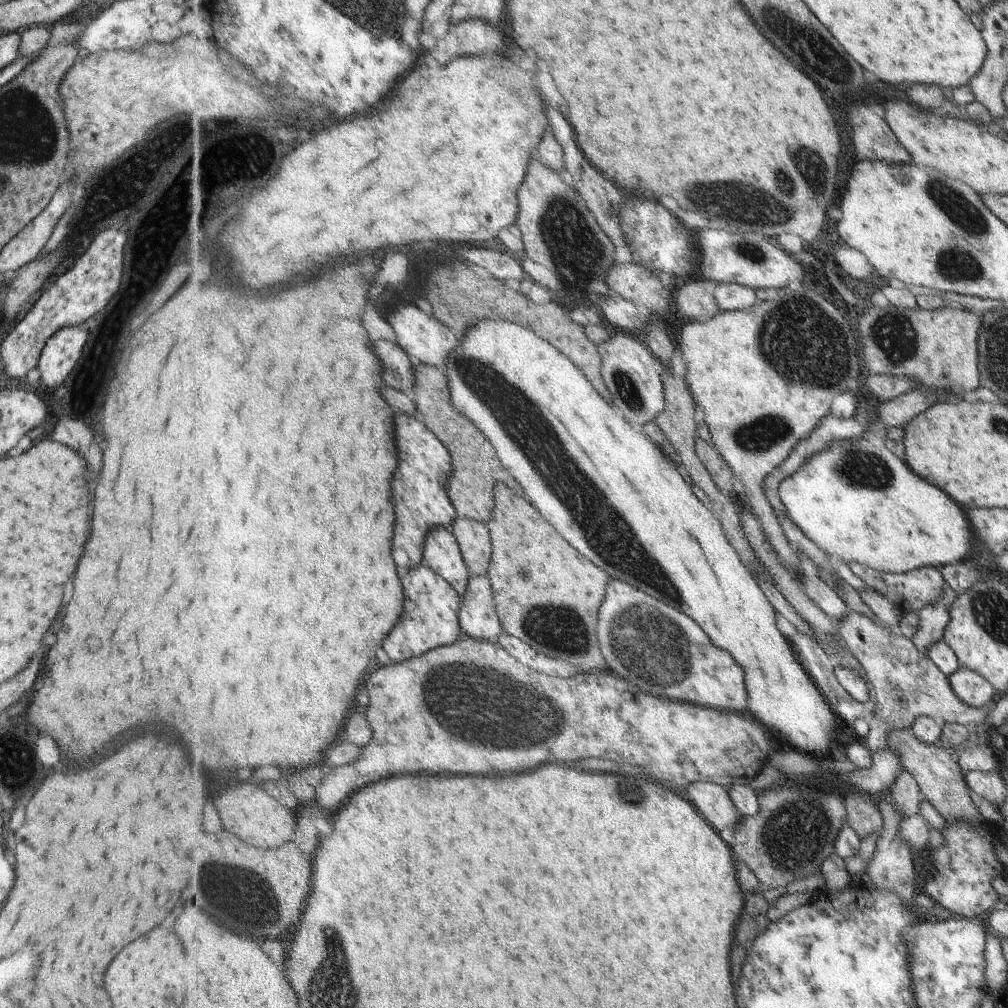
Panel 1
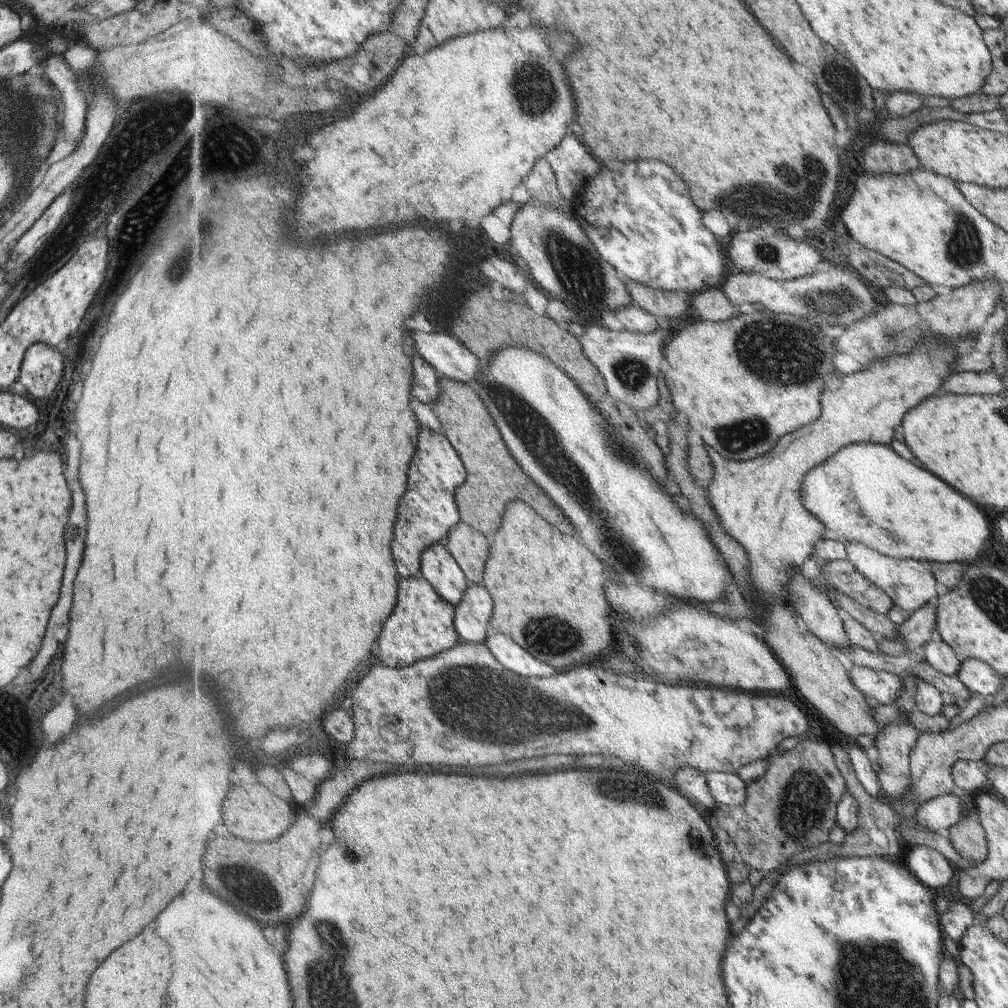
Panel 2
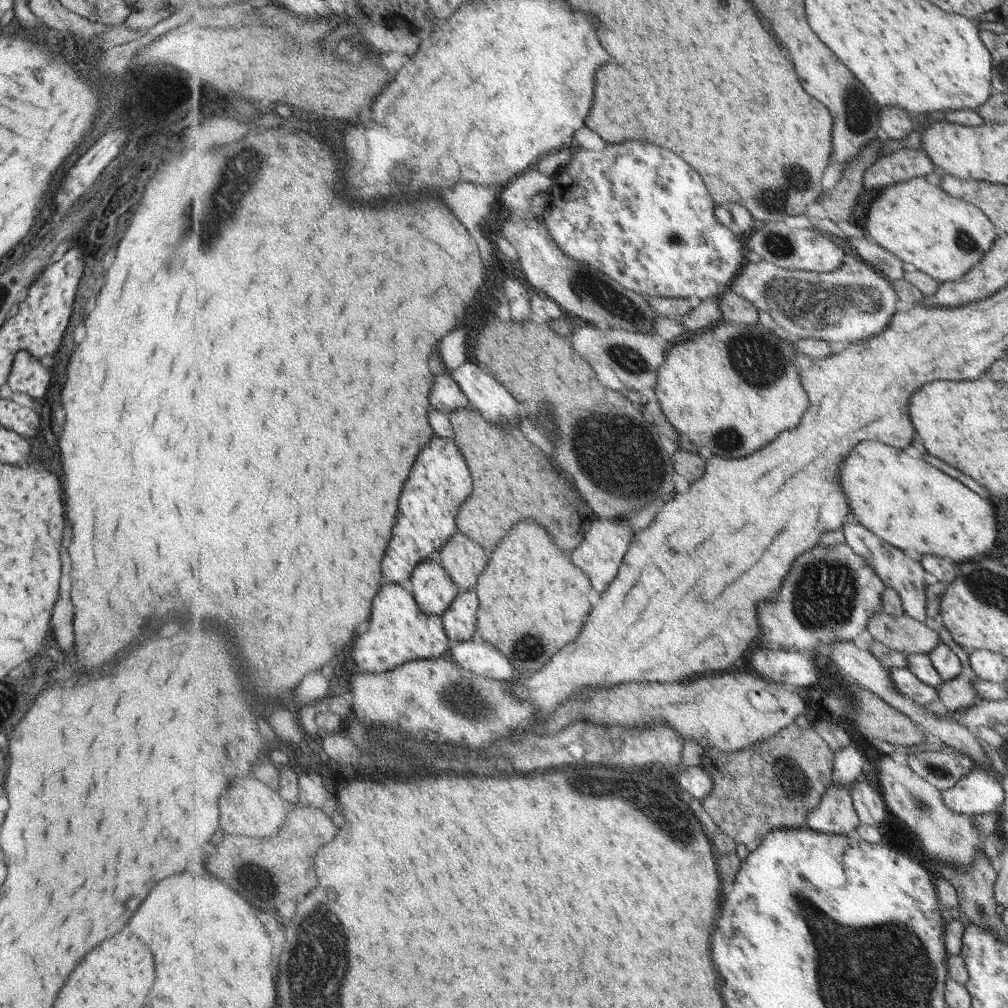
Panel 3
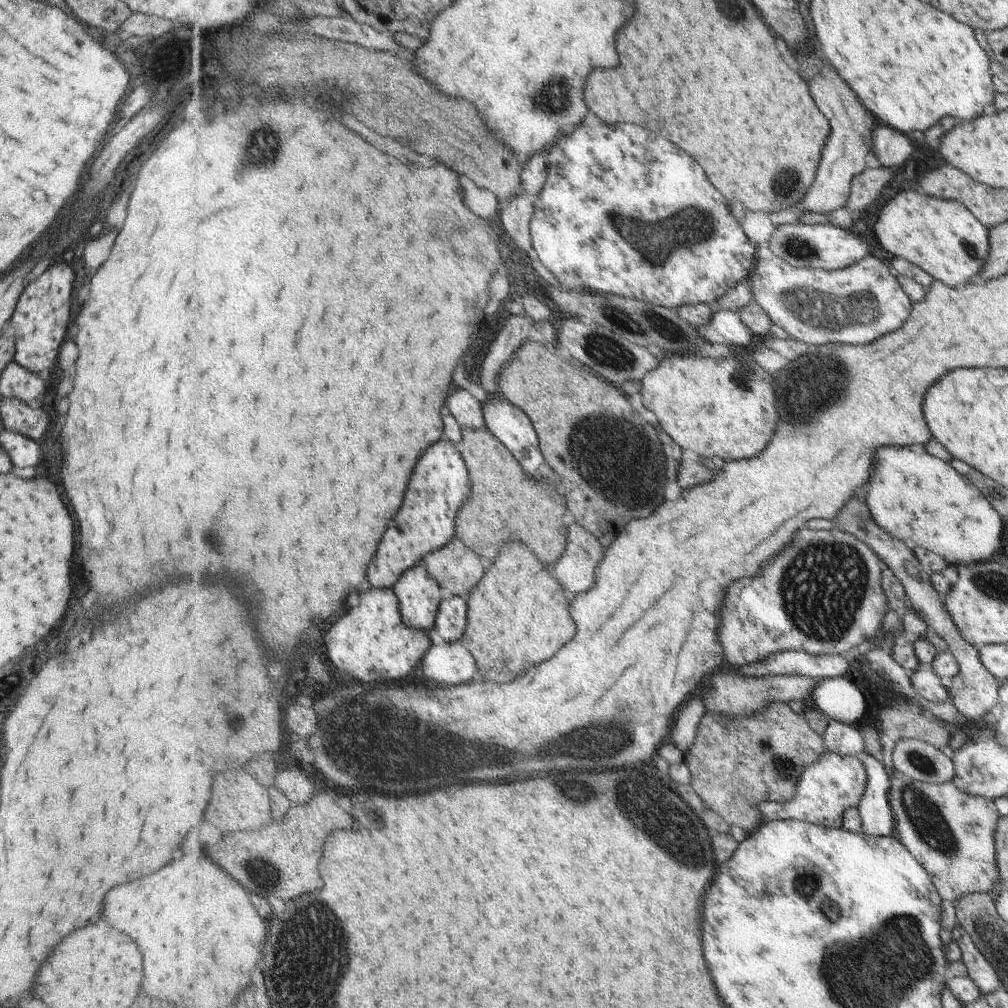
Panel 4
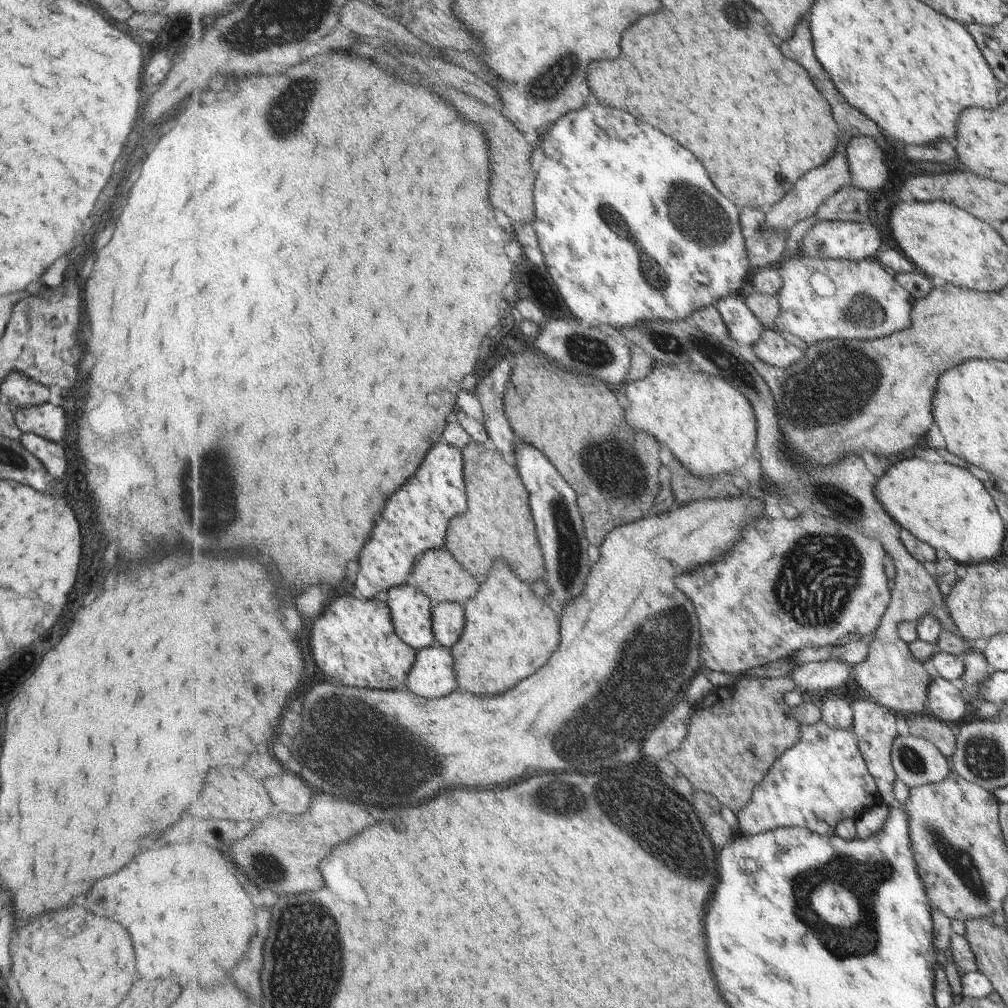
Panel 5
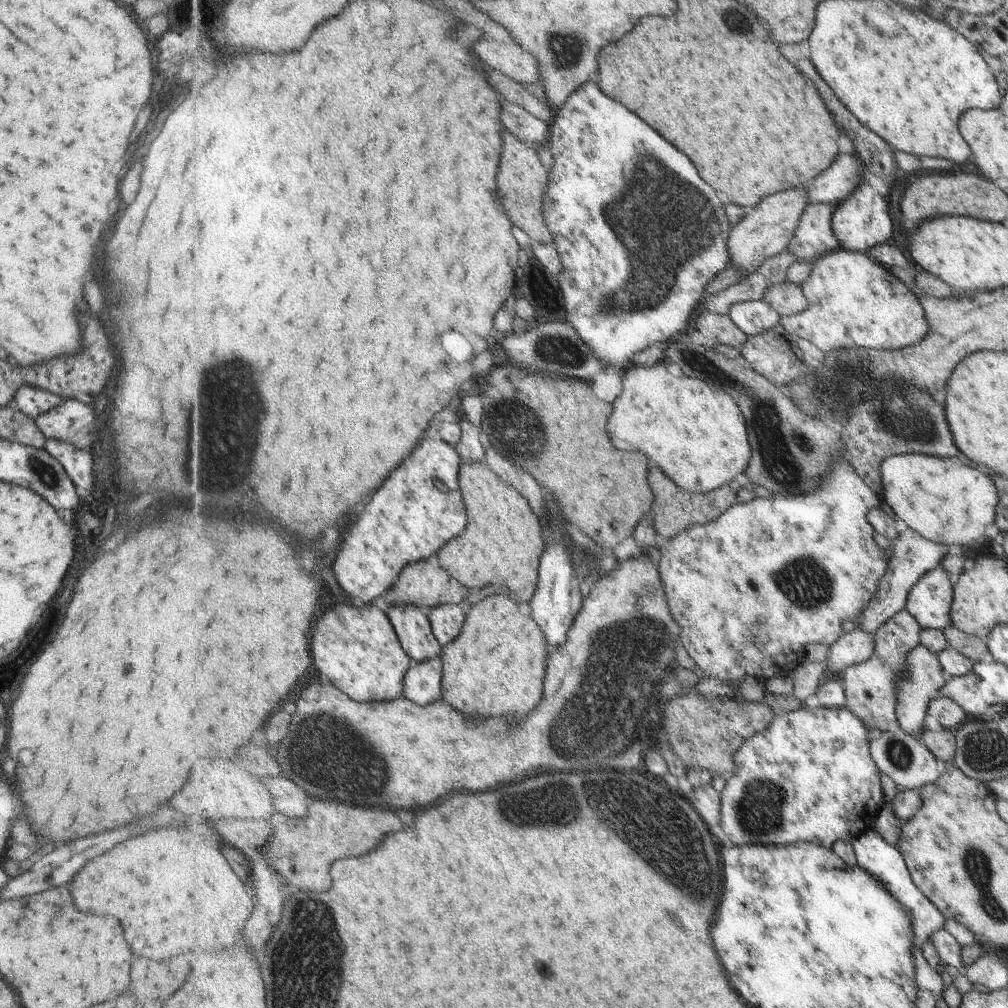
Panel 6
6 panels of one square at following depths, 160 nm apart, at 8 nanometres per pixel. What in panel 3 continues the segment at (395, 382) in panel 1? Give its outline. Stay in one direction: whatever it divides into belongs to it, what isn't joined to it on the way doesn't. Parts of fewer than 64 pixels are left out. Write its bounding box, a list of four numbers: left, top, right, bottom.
[431,374,473,414]

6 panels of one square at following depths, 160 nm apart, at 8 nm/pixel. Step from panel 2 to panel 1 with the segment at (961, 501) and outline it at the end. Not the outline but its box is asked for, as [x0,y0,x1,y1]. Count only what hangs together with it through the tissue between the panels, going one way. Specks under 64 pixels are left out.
[780,424,974,573]

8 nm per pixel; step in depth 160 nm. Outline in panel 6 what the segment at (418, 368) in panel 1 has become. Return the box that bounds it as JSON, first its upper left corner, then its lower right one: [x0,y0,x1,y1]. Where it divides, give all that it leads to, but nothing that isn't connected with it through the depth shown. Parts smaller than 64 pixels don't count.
[436,460,546,609]

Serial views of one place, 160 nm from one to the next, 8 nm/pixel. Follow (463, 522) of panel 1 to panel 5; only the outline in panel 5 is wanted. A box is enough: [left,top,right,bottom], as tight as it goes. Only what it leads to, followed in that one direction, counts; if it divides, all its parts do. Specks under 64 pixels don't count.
[410,548,479,605]

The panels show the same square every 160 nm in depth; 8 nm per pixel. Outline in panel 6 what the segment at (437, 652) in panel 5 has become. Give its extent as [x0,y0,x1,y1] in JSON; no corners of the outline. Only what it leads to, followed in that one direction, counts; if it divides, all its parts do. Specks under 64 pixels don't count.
[404,657,443,704]

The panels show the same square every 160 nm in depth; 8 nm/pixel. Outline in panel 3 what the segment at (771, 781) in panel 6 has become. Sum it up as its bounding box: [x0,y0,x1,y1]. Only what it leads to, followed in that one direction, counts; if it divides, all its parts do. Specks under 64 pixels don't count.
[807,780,860,836]

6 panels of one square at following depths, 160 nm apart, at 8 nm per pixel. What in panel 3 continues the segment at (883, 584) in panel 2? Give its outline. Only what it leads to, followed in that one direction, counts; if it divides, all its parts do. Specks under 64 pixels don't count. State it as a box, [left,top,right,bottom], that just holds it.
[842,512,925,623]

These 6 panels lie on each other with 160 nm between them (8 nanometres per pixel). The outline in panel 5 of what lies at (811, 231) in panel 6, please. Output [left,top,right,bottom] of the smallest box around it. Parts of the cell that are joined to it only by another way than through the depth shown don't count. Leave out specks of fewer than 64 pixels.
[816,186,872,223]

